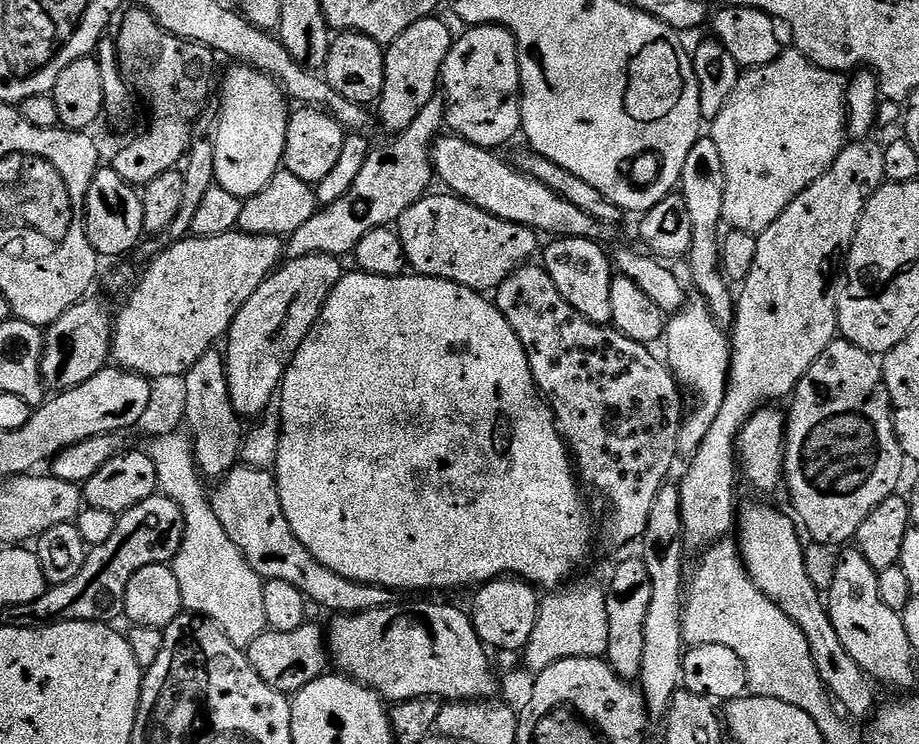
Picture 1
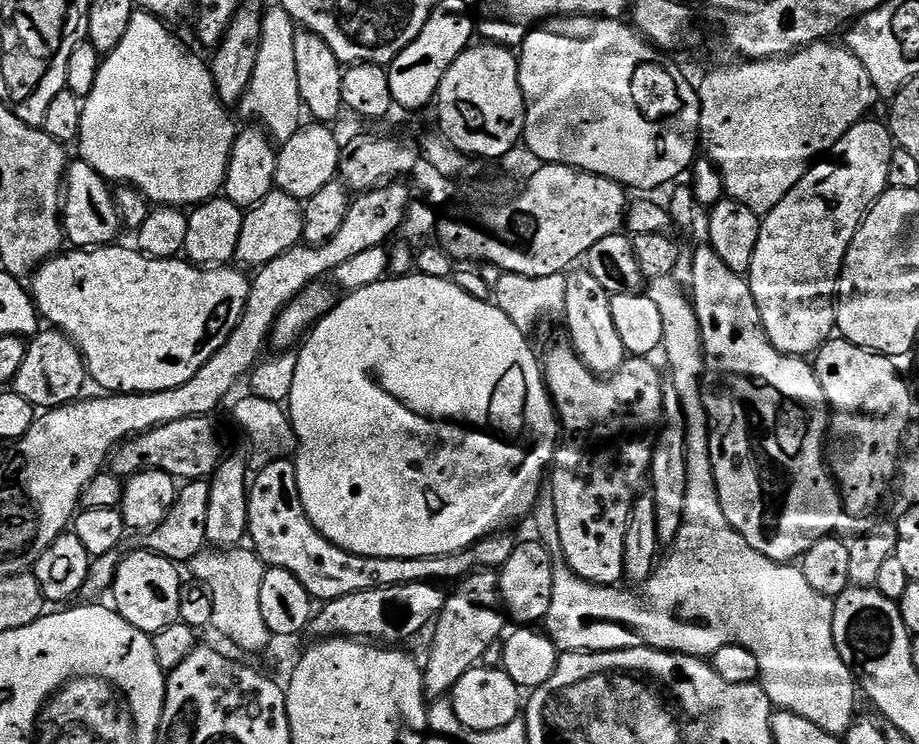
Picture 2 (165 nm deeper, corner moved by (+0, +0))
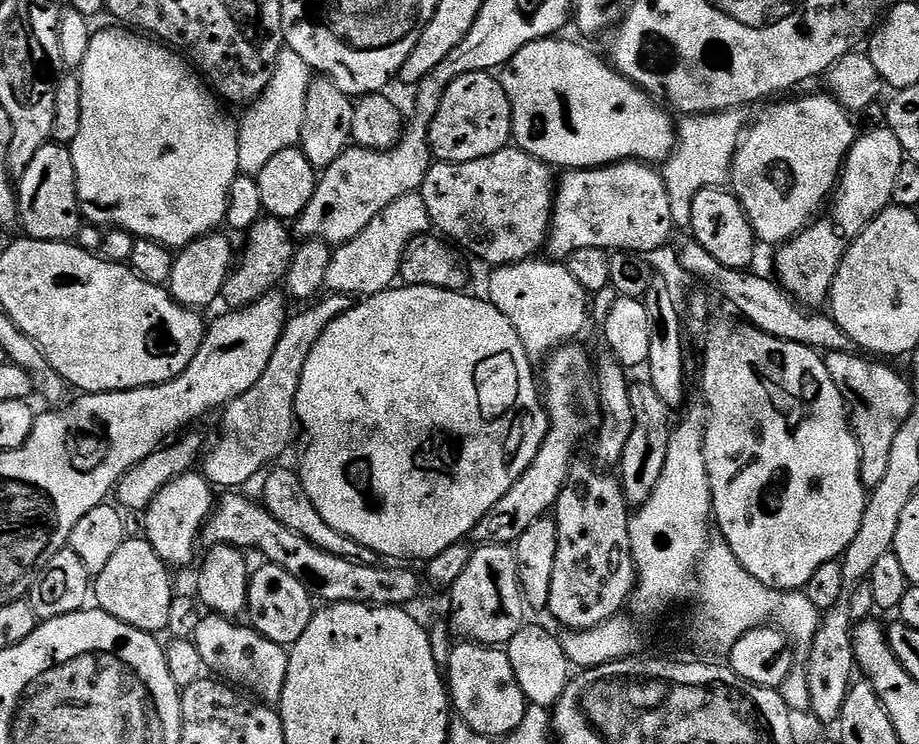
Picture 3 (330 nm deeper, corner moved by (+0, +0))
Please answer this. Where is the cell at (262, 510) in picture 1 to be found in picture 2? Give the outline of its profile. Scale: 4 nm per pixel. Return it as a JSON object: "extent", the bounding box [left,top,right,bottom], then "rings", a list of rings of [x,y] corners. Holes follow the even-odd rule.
{"extent":[247,458,518,602],"rings":[[[285,458],[283,460],[273,460],[271,464],[265,464],[259,469],[260,472],[251,477],[250,487],[248,490],[248,535],[247,539],[252,540],[251,547],[254,549],[257,556],[260,557],[260,561],[263,562],[268,568],[281,568],[286,570],[290,574],[294,574],[294,578],[298,578],[298,582],[302,582],[302,586],[308,591],[309,596],[316,602],[327,602],[330,600],[337,600],[342,598],[346,594],[358,594],[362,590],[374,590],[375,588],[381,588],[382,586],[402,586],[403,584],[409,584],[410,582],[445,582],[444,580],[452,580],[451,582],[459,582],[466,576],[472,575],[473,572],[482,572],[485,570],[498,570],[506,562],[510,562],[510,554],[514,554],[516,545],[518,543],[517,537],[507,536],[507,531],[501,530],[491,536],[487,536],[484,540],[479,540],[471,548],[464,548],[460,552],[454,554],[446,554],[445,556],[427,556],[426,558],[366,558],[365,556],[359,556],[353,552],[347,552],[342,550],[338,546],[334,546],[330,543],[323,534],[315,528],[310,522],[310,518],[306,514],[306,510],[302,506],[300,501],[300,495],[298,494],[298,486],[296,485],[296,466],[291,459]]]}

